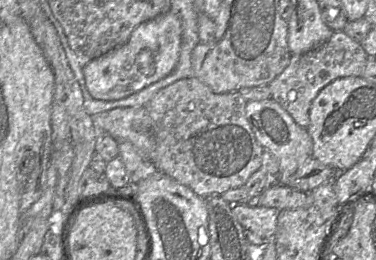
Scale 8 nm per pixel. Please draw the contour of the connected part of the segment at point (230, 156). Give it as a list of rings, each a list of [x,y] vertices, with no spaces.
[[[195,77],[183,78],[160,89],[144,106],[154,123],[156,147],[152,162],[159,172],[189,187],[202,198],[243,186],[261,168],[264,148],[257,142],[246,117],[246,100],[238,91],[216,93]]]

